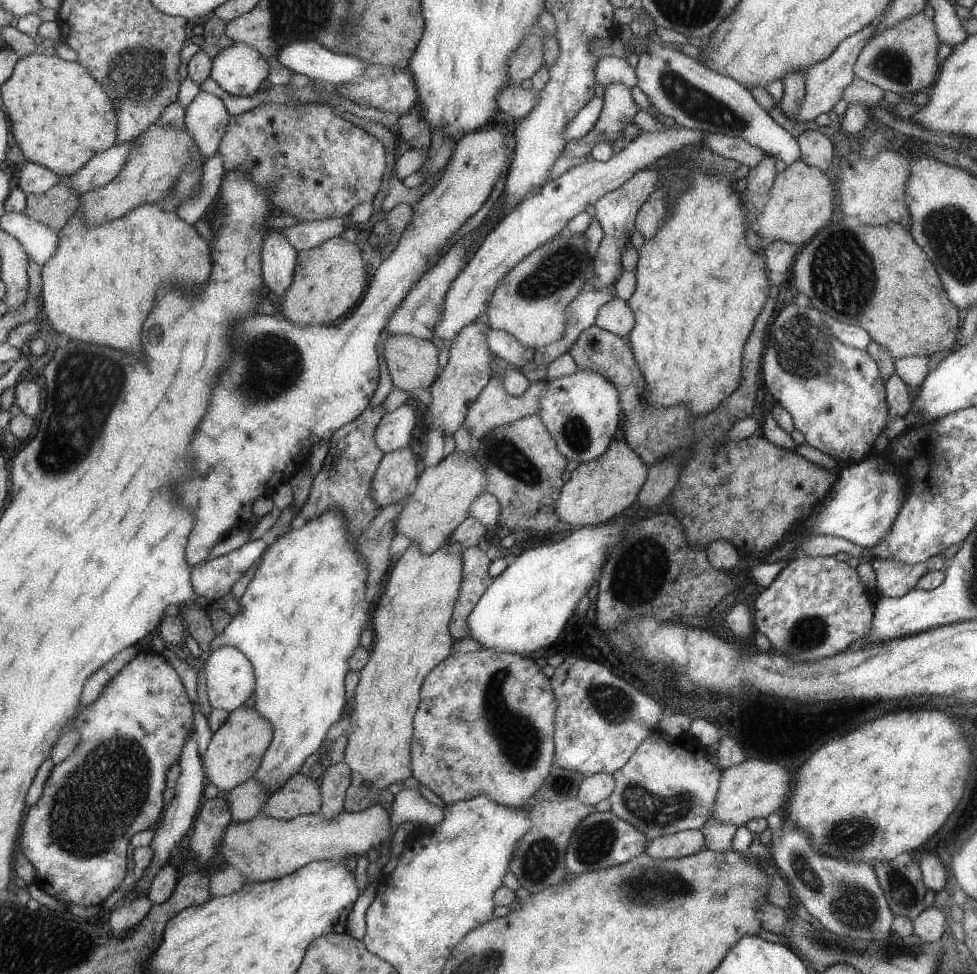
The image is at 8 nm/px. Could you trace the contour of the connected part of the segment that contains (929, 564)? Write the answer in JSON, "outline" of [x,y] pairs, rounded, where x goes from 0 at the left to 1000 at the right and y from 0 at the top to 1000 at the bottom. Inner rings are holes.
{"outline":[[[959,568],[933,580],[910,574],[894,574],[890,579],[896,588],[897,612],[921,613],[938,603],[939,594],[945,588],[963,585],[967,574]]]}

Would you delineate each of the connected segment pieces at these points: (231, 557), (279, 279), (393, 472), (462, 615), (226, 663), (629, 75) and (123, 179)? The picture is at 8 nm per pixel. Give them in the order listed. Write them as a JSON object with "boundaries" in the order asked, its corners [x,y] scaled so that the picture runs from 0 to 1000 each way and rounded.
{"boundaries":[[[[268,553],[255,554],[229,571],[198,580],[198,608],[221,621],[221,617],[235,608],[238,600],[266,573],[272,562]]],[[[289,239],[275,240],[275,253],[271,253],[271,271],[267,275],[273,296],[289,304],[298,292],[303,271],[303,257]]],[[[419,459],[393,465],[378,501],[388,524],[391,520],[415,512],[425,496],[425,491],[429,489],[427,477],[428,470],[421,465]]],[[[489,561],[474,564],[474,595],[471,598],[470,612],[460,636],[460,647],[464,655],[480,654],[477,634],[498,602],[503,600],[504,593],[498,590],[501,578],[502,575]]],[[[236,663],[216,668],[210,681],[210,700],[216,728],[235,730],[257,715],[261,704],[258,681]]],[[[618,57],[610,64],[607,75],[608,83],[615,88],[623,85],[636,85],[646,90],[651,87],[647,63],[638,59]]],[[[161,125],[153,128],[146,137],[142,137],[137,142],[138,148],[132,151],[131,165],[127,168],[126,175],[112,189],[95,194],[83,201],[84,211],[80,218],[84,220],[87,230],[102,231],[127,223],[132,216],[138,215],[139,211],[148,208],[161,208],[176,197],[180,185],[190,167],[193,165],[204,167],[205,162],[209,164],[194,138],[188,131],[179,130],[179,128],[180,126],[177,130],[162,128]]]]}

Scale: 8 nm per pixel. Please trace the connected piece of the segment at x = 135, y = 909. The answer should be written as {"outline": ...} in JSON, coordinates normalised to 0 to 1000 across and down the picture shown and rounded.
{"outline":[[[134,920],[115,935],[111,947],[118,964],[128,964],[131,957],[153,936],[154,924],[148,920]]]}

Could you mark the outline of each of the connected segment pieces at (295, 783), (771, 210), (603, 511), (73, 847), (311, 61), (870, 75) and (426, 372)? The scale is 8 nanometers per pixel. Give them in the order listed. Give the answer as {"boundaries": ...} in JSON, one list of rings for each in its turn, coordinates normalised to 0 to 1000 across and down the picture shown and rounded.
{"boundaries":[[[[299,795],[285,810],[274,815],[267,836],[298,842],[300,839],[324,835],[328,830],[328,809],[314,795]]],[[[819,162],[806,168],[791,184],[784,197],[785,206],[771,227],[771,238],[787,247],[798,246],[819,254],[853,222],[853,189],[836,171],[824,168]]],[[[627,451],[617,466],[593,475],[583,485],[583,491],[578,495],[570,513],[569,527],[573,535],[584,540],[601,541],[632,530],[650,515],[656,498],[662,493],[663,482],[664,478],[639,451]]],[[[147,667],[140,669],[138,676],[130,681],[117,696],[106,705],[103,715],[97,723],[93,723],[91,727],[83,729],[83,737],[87,737],[85,745],[83,745],[83,760],[77,772],[66,780],[60,786],[54,790],[54,797],[48,803],[46,815],[44,819],[38,823],[36,830],[32,830],[28,834],[28,842],[24,848],[24,856],[21,856],[21,873],[29,879],[29,882],[36,888],[38,899],[36,908],[40,909],[48,918],[63,924],[64,926],[75,926],[85,930],[104,929],[124,908],[130,899],[130,885],[132,884],[131,875],[132,863],[136,856],[148,852],[148,850],[159,850],[162,846],[163,838],[167,832],[167,822],[165,815],[168,815],[169,809],[169,793],[171,789],[184,778],[186,767],[193,758],[195,752],[195,723],[191,719],[189,706],[183,698],[183,694],[179,692],[179,688],[171,682],[171,678],[163,670]]],[[[318,41],[291,45],[282,53],[281,62],[299,75],[312,76],[316,82],[331,82],[344,88],[356,85],[373,73],[369,61],[335,51]]],[[[939,13],[926,17],[902,30],[885,44],[873,65],[874,78],[903,93],[910,92],[929,101],[939,93],[949,92],[957,84],[962,72],[958,54],[960,43],[958,27],[948,14]]],[[[400,344],[393,346],[392,368],[401,396],[408,400],[417,400],[420,403],[425,398],[439,397],[444,391],[443,386],[447,382],[448,359],[438,349],[430,348],[421,344]]]]}

